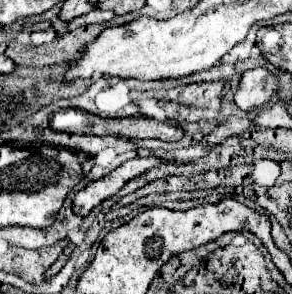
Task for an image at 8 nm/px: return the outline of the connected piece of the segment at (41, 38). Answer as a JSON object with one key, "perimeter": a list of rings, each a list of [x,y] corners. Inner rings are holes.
{"perimeter":[[[49,27],[47,31],[33,31],[33,33],[29,33],[29,41],[31,41],[31,45],[51,43],[55,37],[57,37],[57,33],[55,33],[53,27]]]}

